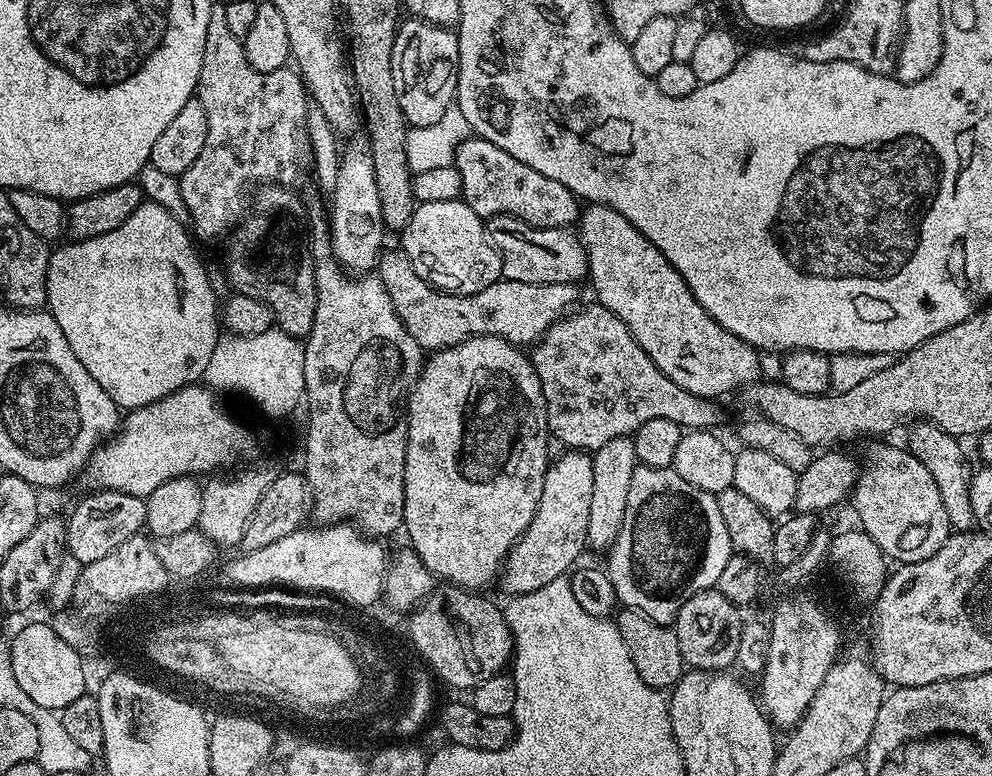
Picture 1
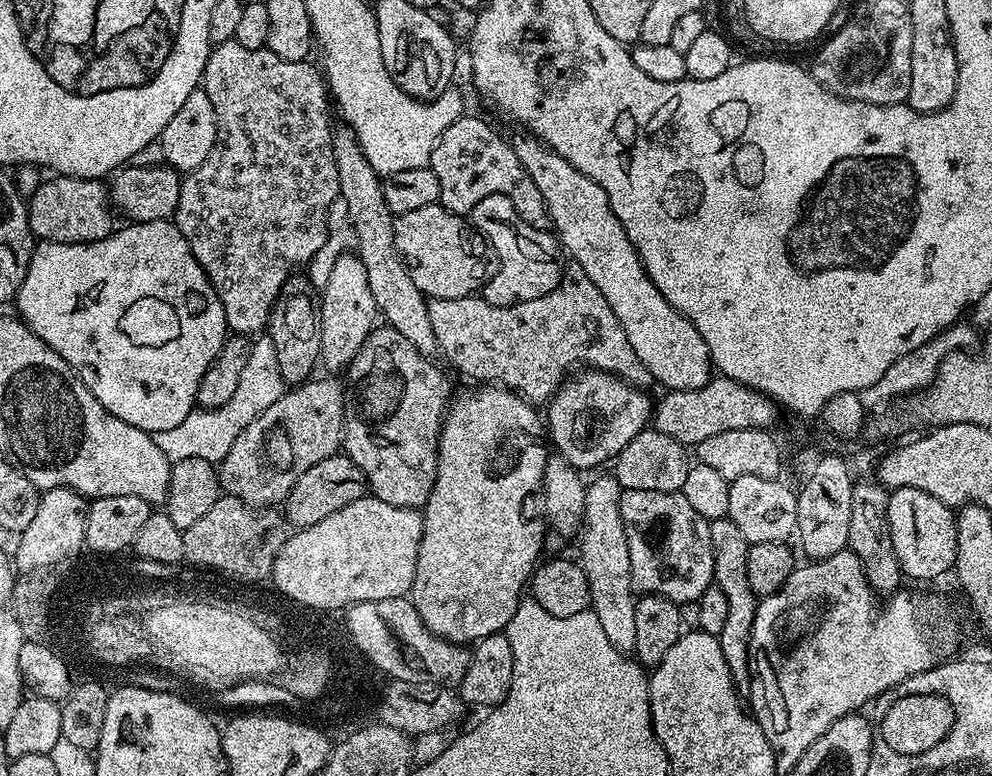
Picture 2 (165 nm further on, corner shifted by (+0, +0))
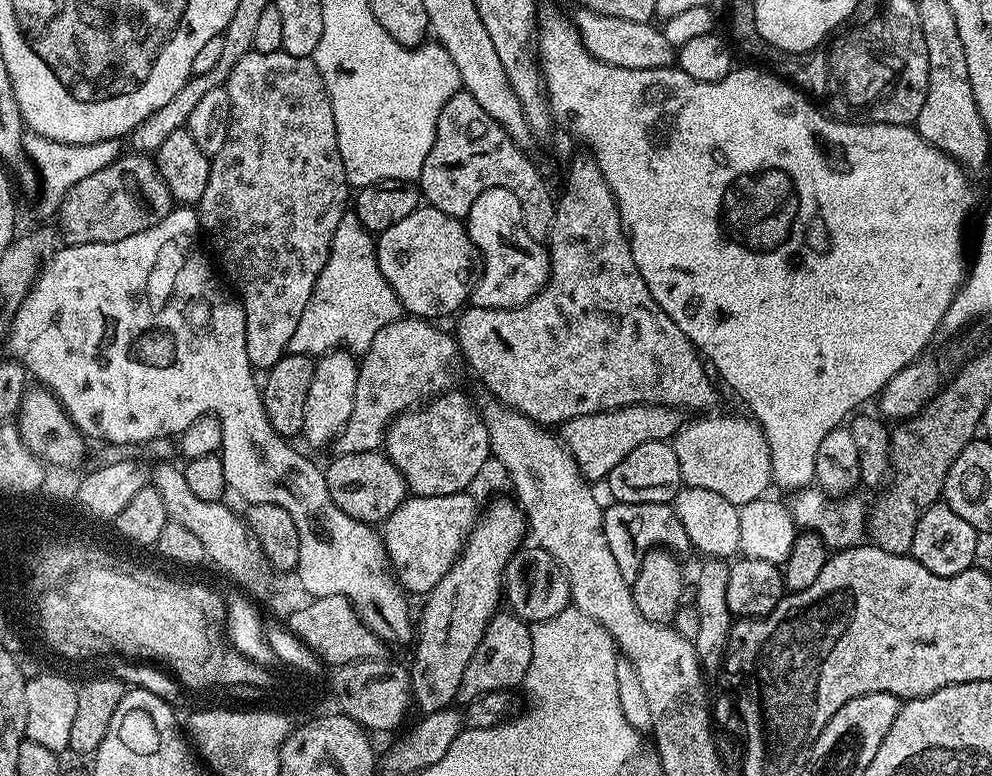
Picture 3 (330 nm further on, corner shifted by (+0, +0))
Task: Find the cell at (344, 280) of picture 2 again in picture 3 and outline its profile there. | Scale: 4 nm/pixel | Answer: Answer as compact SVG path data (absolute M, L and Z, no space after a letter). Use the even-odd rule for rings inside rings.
M333 350L323 353L316 360L314 378L306 394L304 411L304 430L302 440L312 448L324 448L333 443L354 410L354 398L358 390L360 366L357 357L347 350Z

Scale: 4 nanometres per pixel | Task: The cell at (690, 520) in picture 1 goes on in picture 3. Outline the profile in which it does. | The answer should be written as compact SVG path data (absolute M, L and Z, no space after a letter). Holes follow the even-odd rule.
M612 502L609 505L604 508L604 533L606 534L606 543L609 544L610 551L614 553L614 562L618 562L618 570L622 570L622 578L626 578L629 582L638 578L642 558L652 548L666 548L673 554L689 551L688 535L672 504L621 504Z

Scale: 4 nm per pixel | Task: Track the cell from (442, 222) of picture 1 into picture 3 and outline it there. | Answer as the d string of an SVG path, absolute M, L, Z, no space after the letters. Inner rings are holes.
M421 206L406 214L406 218L394 222L394 226L379 233L375 243L378 266L381 267L387 282L393 287L394 294L399 298L405 313L436 322L439 321L439 316L451 317L469 303L474 287L472 259L475 261L478 253L474 242L468 236L467 227L457 217L442 214L442 210L431 206Z

